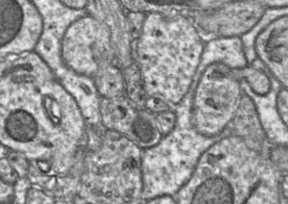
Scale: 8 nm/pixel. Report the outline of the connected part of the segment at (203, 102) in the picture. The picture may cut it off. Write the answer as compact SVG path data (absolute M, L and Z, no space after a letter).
M223 63L210 64L204 71L193 102L193 123L196 130L205 136L214 136L230 126L242 95L240 83Z

